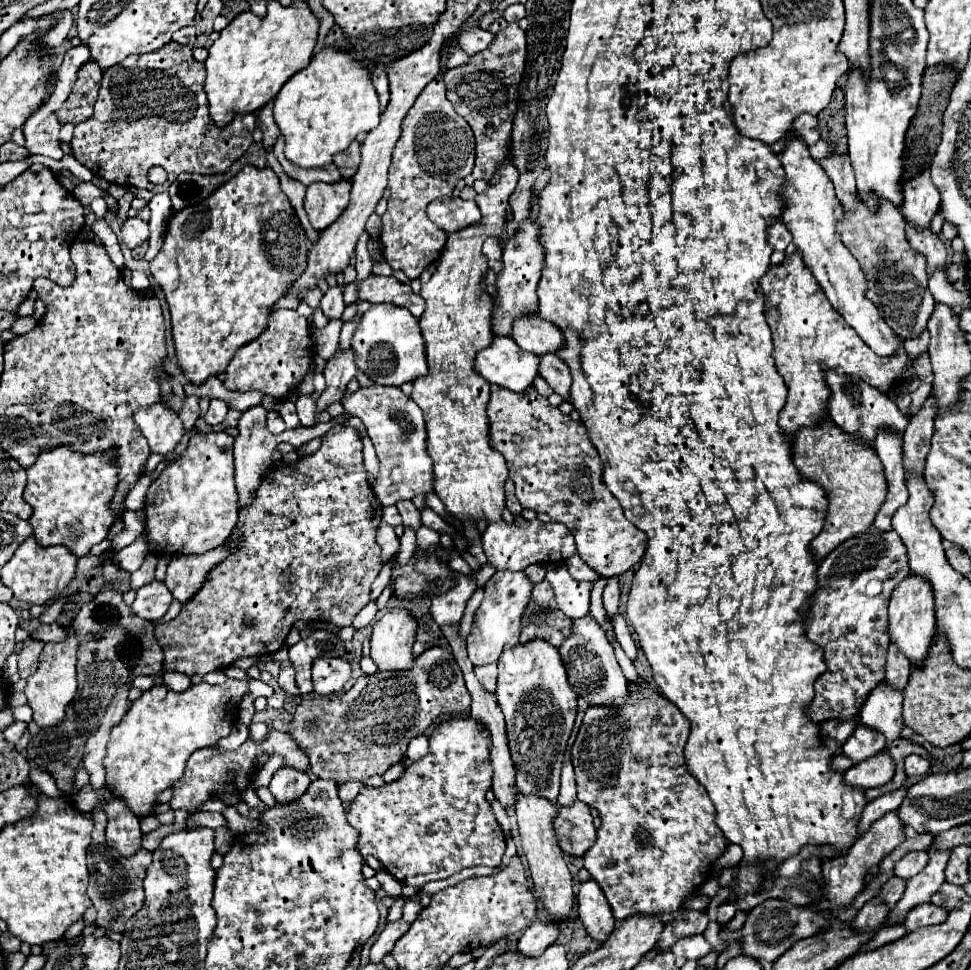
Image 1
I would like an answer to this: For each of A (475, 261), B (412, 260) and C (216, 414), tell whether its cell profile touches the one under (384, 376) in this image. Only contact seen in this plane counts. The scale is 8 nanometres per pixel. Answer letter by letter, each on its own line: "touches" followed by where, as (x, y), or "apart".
A: touches (424, 352)
B: apart
C: apart

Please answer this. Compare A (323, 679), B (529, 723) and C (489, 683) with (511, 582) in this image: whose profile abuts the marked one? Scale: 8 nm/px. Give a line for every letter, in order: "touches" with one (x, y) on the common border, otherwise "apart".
A: apart
B: touches (504, 649)
C: touches (485, 664)

